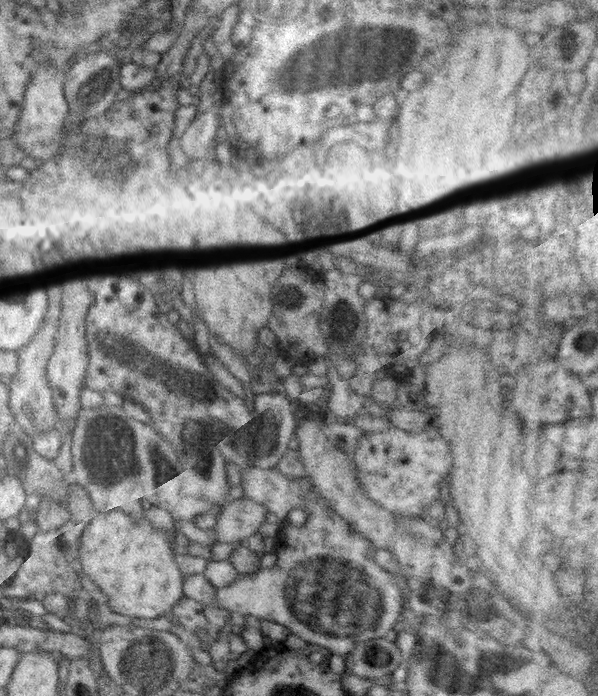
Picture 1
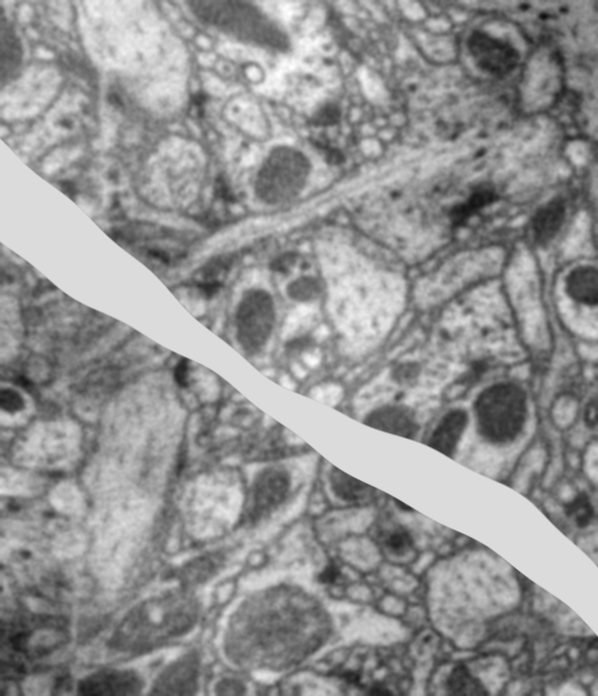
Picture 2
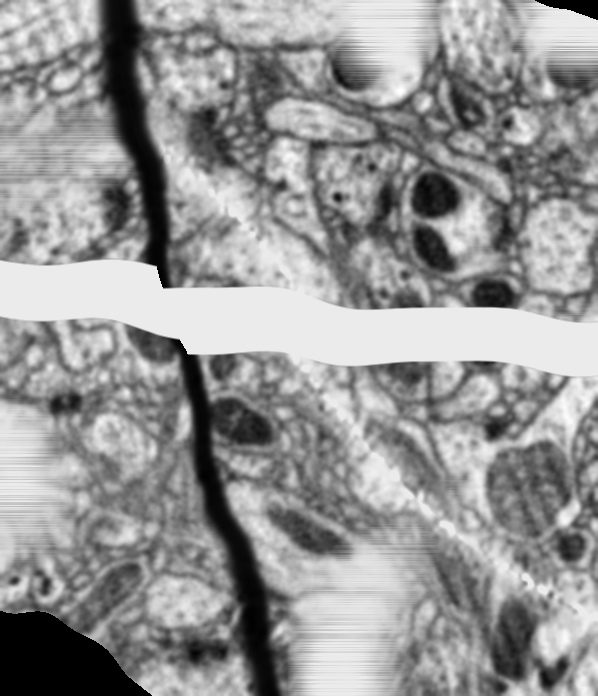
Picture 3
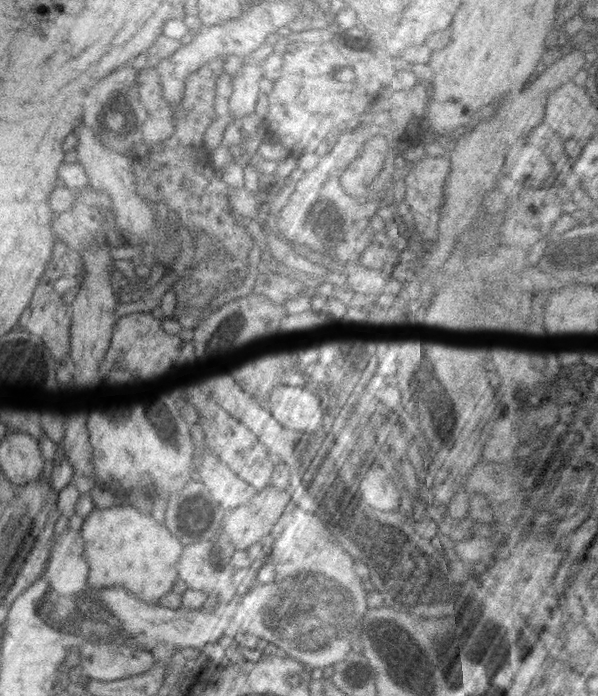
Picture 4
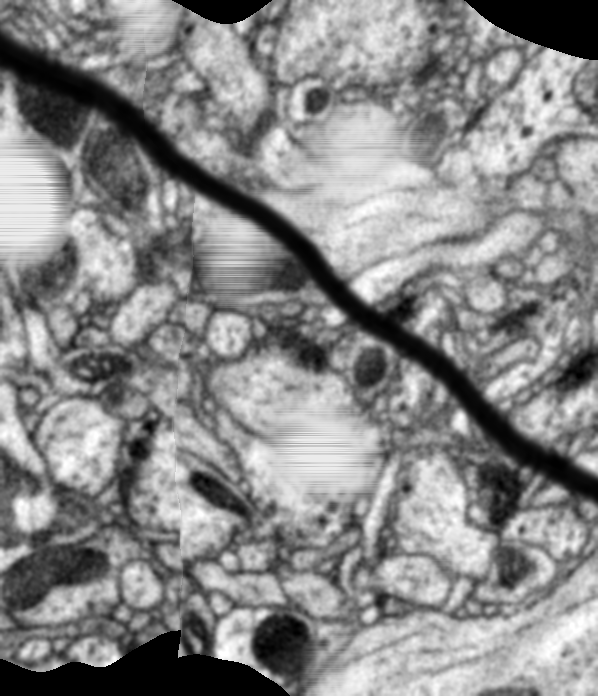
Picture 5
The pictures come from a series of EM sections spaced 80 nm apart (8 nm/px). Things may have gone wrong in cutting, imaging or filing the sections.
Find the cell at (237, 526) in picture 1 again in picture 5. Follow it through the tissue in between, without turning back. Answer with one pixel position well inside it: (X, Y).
(148, 304)

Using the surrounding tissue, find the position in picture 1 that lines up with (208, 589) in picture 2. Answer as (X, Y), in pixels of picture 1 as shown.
(402, 555)

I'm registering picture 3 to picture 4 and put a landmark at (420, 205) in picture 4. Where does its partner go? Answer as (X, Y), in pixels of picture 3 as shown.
(129, 431)

